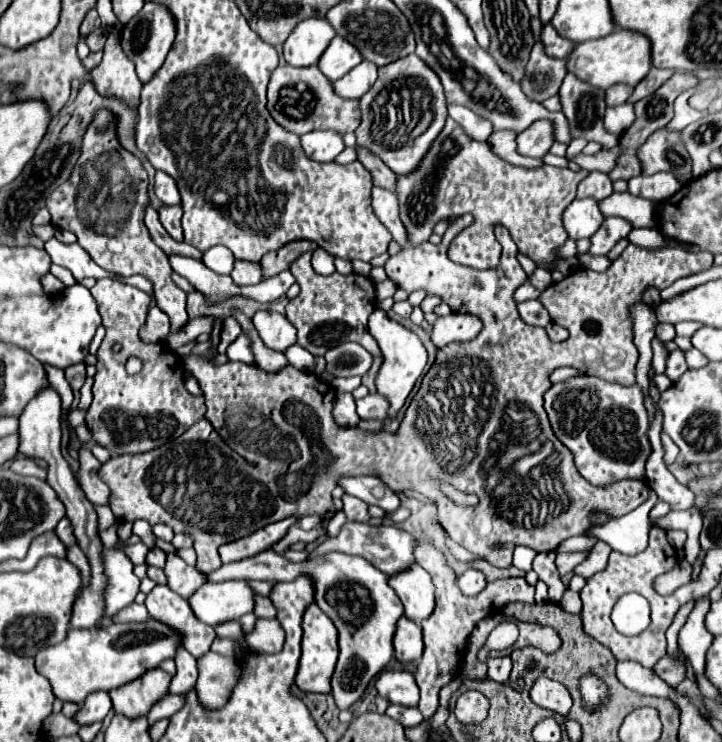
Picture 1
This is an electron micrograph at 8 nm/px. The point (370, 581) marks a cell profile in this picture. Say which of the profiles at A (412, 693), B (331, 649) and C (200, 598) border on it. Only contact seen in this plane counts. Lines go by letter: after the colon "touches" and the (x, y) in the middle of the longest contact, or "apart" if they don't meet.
A: touches (379, 672)
B: touches (337, 640)
C: touches (226, 580)

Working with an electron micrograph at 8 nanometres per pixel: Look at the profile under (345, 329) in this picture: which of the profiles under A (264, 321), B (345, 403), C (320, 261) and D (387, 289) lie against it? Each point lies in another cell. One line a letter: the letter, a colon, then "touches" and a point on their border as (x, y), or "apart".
A: touches (294, 327)
B: apart
C: touches (320, 273)
D: touches (375, 292)

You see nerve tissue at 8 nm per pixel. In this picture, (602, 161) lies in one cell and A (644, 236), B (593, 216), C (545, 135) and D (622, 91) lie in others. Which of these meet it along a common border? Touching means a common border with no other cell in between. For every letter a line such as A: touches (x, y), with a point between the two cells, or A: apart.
A: apart
B: apart
C: apart
D: apart

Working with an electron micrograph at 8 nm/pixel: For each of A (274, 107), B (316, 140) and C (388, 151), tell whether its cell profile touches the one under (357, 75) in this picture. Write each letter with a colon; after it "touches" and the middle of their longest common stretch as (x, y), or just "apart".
A: touches (342, 95)
B: apart
C: touches (372, 84)

